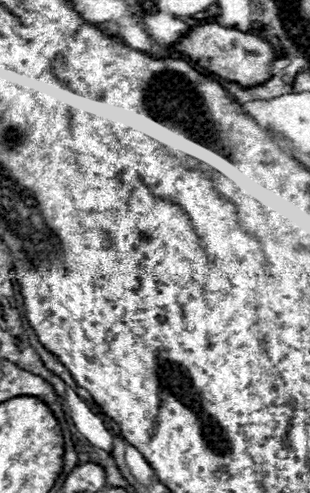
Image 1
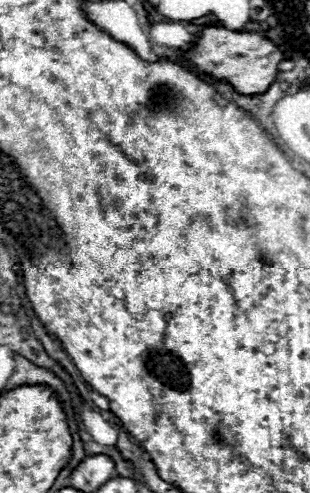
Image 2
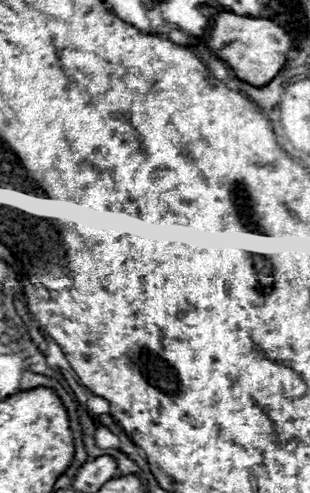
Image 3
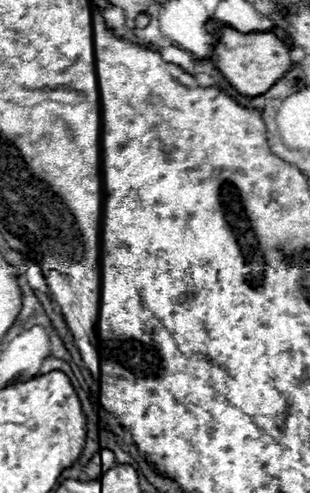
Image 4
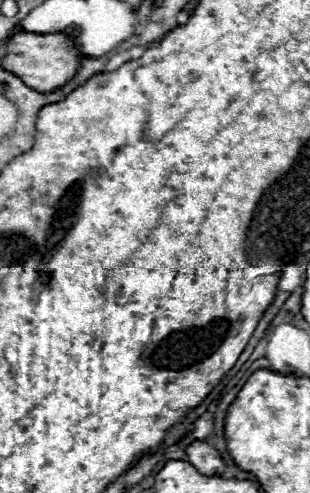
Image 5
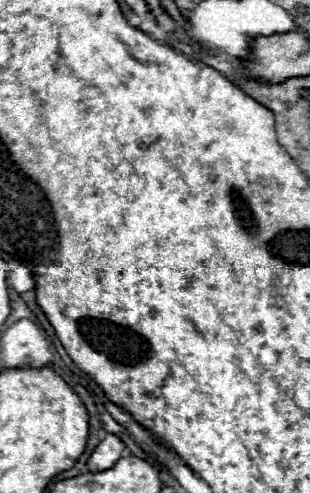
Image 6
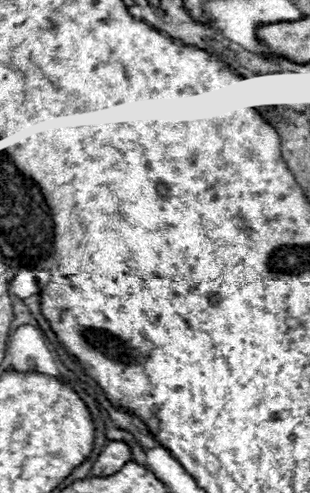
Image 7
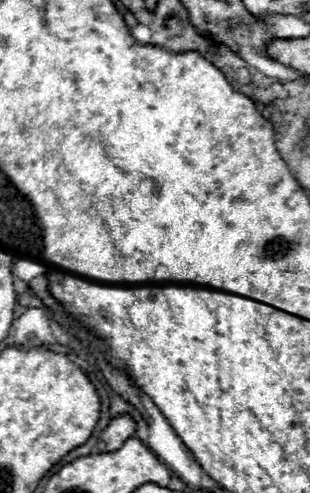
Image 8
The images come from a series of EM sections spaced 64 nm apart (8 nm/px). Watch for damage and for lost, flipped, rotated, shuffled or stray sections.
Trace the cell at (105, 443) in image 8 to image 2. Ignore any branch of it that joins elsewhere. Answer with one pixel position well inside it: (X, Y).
(94, 470)

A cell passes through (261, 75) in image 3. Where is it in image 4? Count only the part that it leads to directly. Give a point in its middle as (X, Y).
(251, 62)

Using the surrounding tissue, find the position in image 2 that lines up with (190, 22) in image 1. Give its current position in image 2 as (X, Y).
(185, 30)

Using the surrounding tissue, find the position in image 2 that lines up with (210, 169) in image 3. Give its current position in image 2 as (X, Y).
(209, 175)

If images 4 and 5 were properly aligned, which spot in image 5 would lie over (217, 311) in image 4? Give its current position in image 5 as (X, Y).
(83, 311)

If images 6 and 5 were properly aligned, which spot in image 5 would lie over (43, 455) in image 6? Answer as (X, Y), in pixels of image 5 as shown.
(266, 455)

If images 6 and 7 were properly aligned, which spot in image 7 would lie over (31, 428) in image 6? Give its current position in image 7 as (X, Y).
(33, 440)

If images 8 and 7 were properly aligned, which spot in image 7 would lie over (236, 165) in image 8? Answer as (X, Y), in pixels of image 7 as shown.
(241, 172)

